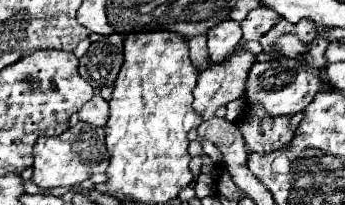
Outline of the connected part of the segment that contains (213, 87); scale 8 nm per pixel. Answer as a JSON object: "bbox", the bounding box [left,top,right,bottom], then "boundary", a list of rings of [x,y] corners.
{"bbox":[193,45,255,119],"boundary":[[[239,45],[225,61],[209,65],[209,69],[199,75],[199,83],[193,91],[195,111],[201,113],[203,119],[211,119],[221,105],[243,97],[253,63],[255,55]]]}

